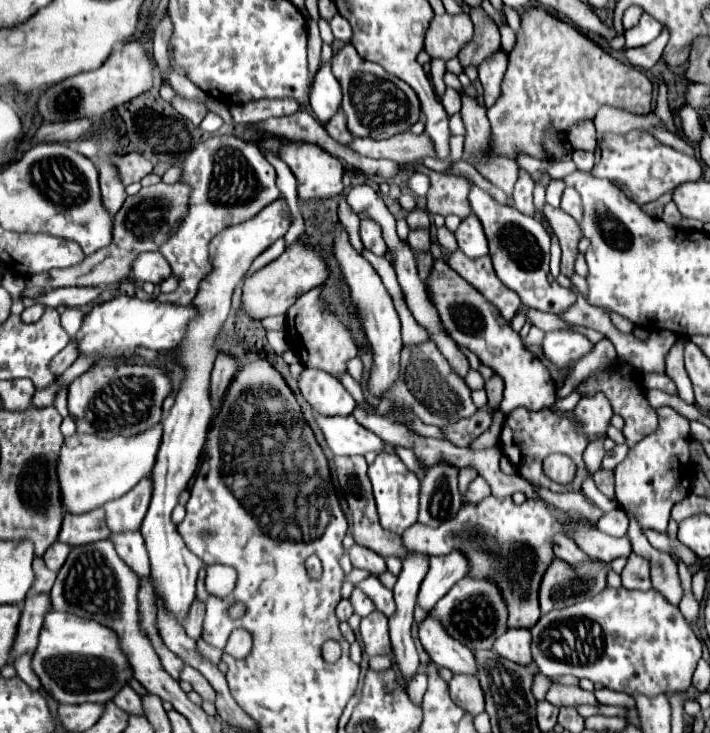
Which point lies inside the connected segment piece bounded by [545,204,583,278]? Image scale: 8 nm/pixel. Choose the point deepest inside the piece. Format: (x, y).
(566, 229)

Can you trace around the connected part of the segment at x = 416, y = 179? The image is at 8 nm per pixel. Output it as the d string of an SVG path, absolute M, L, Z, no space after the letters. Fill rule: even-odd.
M413 174L409 178L409 188L417 194L417 196L425 196L429 190L429 176L425 174Z

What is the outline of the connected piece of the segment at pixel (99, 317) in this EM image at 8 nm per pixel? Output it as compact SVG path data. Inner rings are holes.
M117 296L109 302L93 306L93 310L85 314L83 324L73 340L81 354L101 354L103 358L123 356L131 360L135 358L137 348L151 348L155 352L173 350L185 336L185 328L193 316L193 306L161 304L155 298L139 300L135 296Z

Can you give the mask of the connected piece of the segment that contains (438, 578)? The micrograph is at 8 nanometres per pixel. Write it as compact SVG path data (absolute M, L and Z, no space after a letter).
M457 550L457 552L451 552L447 556L435 556L431 558L429 562L429 572L421 584L421 590L419 590L419 604L421 608L427 612L431 610L437 600L441 600L441 596L445 596L449 592L449 588L467 576L469 572L469 562L467 558Z

